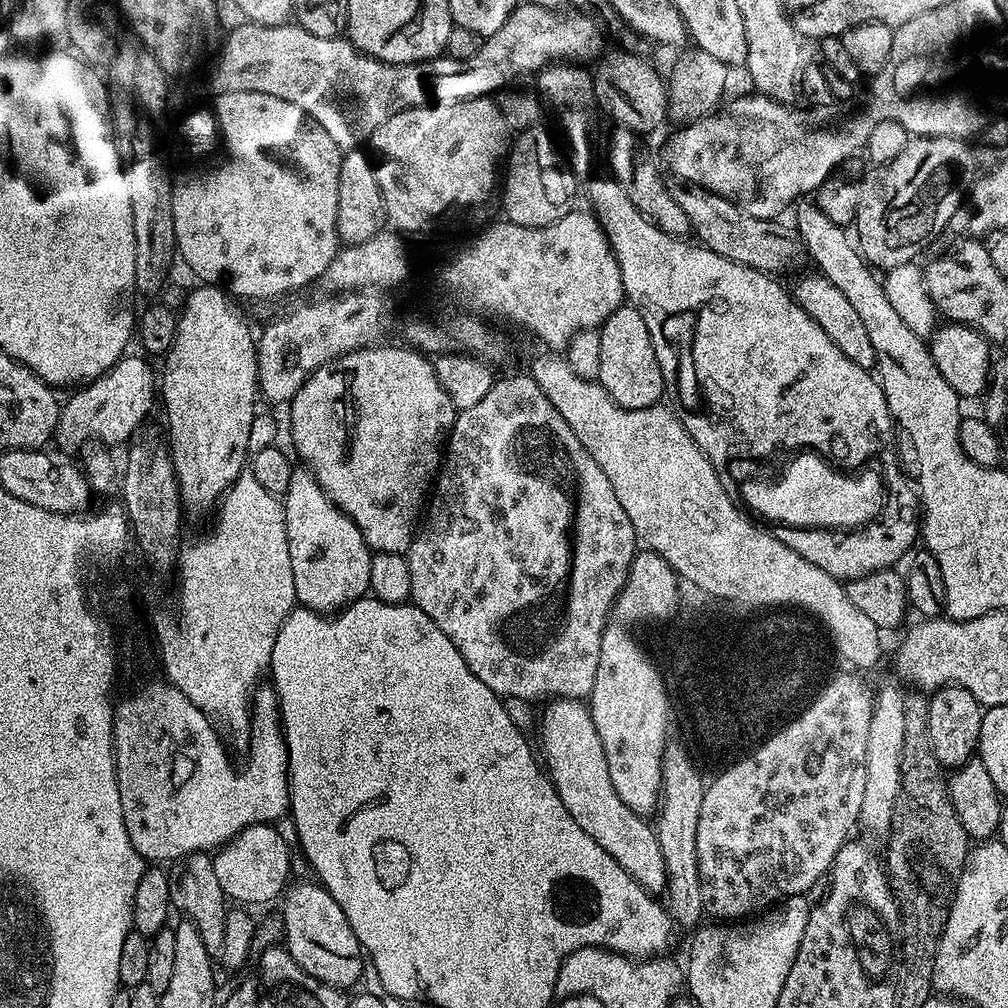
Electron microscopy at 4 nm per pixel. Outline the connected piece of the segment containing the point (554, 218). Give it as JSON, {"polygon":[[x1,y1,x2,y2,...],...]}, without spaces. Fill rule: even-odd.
{"polygon":[[537,126,519,133,511,141,510,151,506,156,506,171,502,176,503,215,518,226,530,226,531,228,550,226,554,222,558,222,558,218,562,218,566,213,573,211,574,208,572,199,576,196,577,177,568,167,557,141,547,131,544,133,542,129,543,127]]}

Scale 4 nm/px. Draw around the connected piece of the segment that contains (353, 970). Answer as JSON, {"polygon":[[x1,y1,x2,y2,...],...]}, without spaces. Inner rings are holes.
{"polygon":[[296,884,283,893,284,920,282,919,282,940,288,953,318,982,329,984,341,990,355,989,360,975,366,968,366,956,360,947,354,930,350,930,350,922,346,922,346,914,342,914,342,906,334,902,334,898,326,891,323,884]]}

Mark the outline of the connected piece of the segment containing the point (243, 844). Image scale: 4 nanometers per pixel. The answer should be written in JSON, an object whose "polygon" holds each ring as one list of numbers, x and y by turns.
{"polygon":[[249,824,227,844,215,851,213,866,220,886,231,901,248,904,264,904,276,901,287,887,290,872,290,848,287,837,278,834,275,825]]}

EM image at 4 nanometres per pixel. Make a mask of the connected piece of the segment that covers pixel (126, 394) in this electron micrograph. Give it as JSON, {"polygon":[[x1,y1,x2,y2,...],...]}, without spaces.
{"polygon":[[132,355,121,356,109,372,90,384,77,387,73,391,76,393,61,403,54,444,62,451,78,451,91,436,100,436,99,443,104,446,127,445,141,431,140,423,147,418,152,403,158,400,158,376,152,373,143,355]]}

